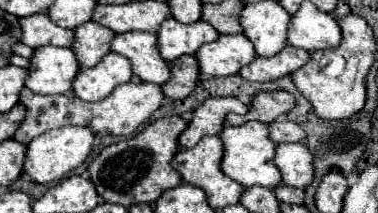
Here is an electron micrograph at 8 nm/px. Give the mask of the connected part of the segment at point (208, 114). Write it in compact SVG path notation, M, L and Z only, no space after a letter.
M209 97L195 111L187 129L179 135L177 143L183 149L193 147L205 135L219 135L223 129L223 119L227 113L247 113L247 105L235 97Z

